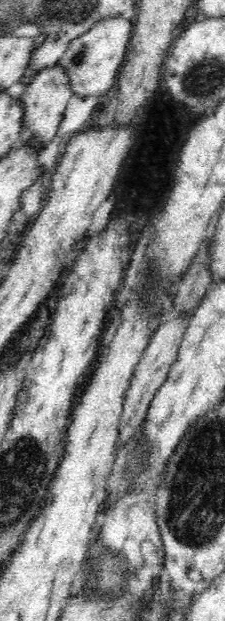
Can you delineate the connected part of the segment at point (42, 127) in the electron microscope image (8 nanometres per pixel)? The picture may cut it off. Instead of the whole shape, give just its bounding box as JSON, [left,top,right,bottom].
[20,64,75,152]

